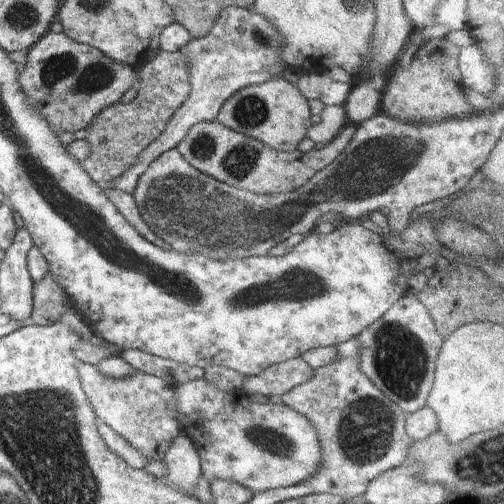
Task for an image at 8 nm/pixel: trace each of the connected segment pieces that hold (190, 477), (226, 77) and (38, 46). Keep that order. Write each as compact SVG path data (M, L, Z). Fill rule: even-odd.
M181 432L172 441L163 460L168 466L168 475L162 478L171 485L194 495L194 486L199 481L200 475L203 474L203 470L193 442Z
M242 7L222 9L206 36L192 38L180 50L186 55L189 64L191 93L188 98L174 112L165 131L145 148L145 151L138 157L138 162L118 180L108 185L112 188L120 188L132 195L138 184L138 178L142 176L148 165L163 152L178 146L194 124L202 121L216 121L224 102L241 88L260 84L274 75L281 76L280 71L286 68L286 64L279 55L281 44L281 34L253 8L250 10Z
M48 30L26 53L27 61L20 70L19 83L29 103L32 103L38 112L41 112L57 136L62 132L76 132L81 128L86 128L99 112L118 103L120 98L133 86L137 87L140 65L118 64L118 61L112 60L97 48L73 41L63 31L57 33Z

